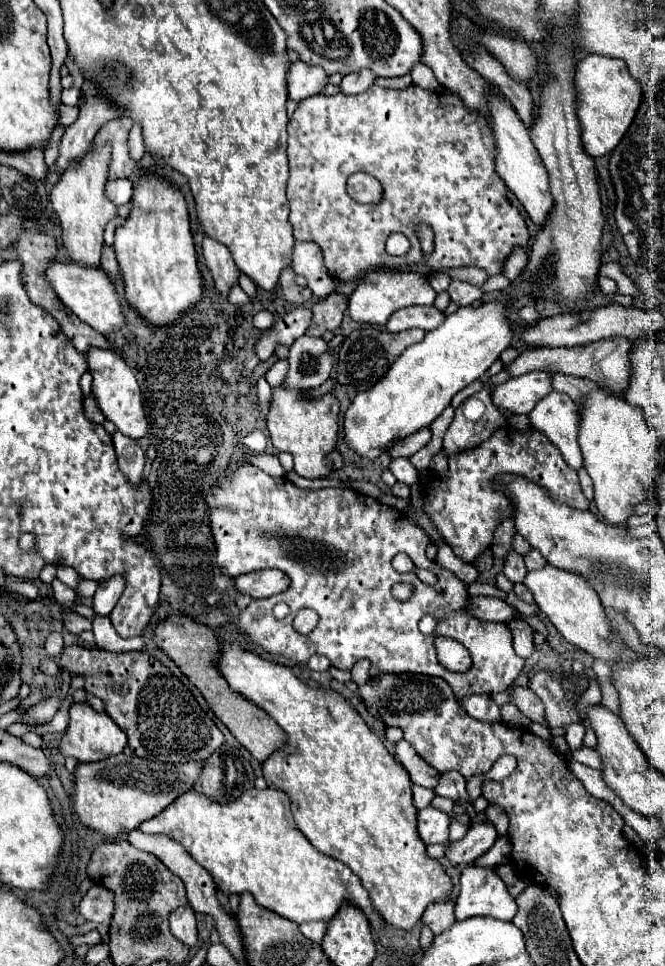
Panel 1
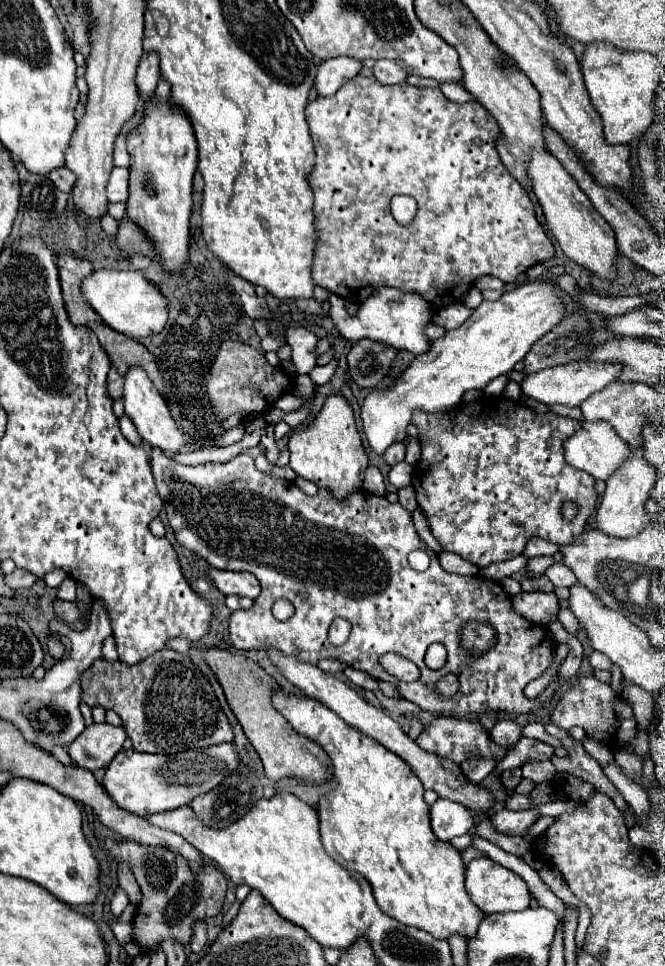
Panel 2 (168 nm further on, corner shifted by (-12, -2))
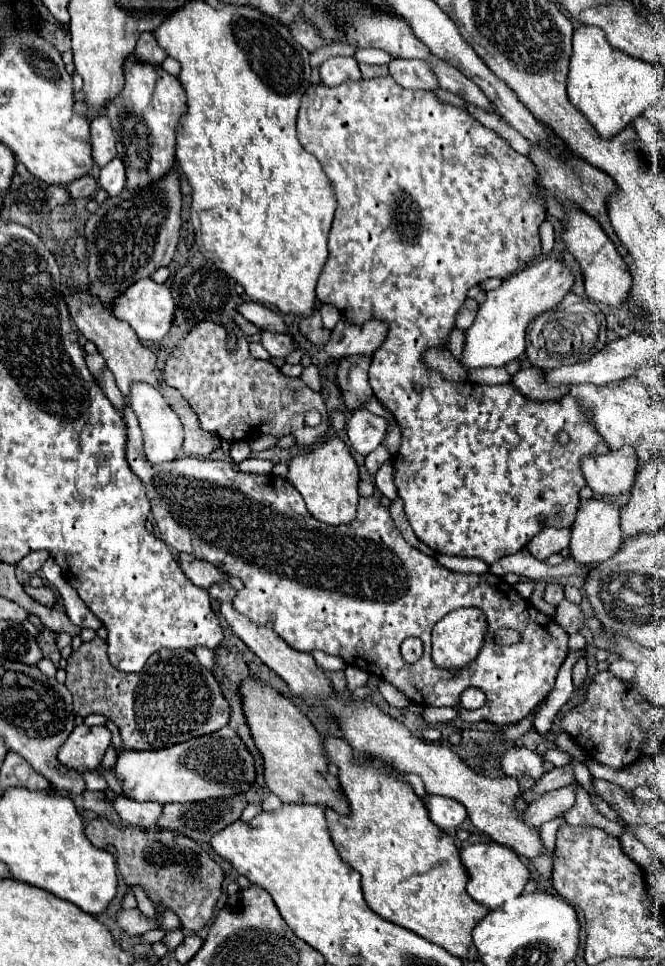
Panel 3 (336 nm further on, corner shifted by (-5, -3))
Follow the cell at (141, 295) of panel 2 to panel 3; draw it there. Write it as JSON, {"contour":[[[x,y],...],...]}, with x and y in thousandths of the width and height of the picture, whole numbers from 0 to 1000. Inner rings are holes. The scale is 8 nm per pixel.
{"contour":[[[221,287],[221,289],[200,293],[173,312],[170,326],[182,332],[191,332],[203,341],[203,345],[212,353],[242,353],[257,339],[254,334],[260,334],[260,330],[263,330],[263,312],[260,312],[260,307],[257,307],[257,303],[248,295],[239,295],[239,293],[233,293],[230,289]]]}

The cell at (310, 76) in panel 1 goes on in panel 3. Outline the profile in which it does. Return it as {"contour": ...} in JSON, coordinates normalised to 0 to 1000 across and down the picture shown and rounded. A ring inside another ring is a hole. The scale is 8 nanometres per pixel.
{"contour":[[[495,59],[483,67],[483,84],[492,90],[513,88],[516,84],[540,84],[543,73],[534,59]]]}

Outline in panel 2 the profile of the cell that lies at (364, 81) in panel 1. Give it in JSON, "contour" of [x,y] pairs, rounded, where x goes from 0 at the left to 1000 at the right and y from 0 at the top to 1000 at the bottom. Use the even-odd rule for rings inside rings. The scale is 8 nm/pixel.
{"contour":[[[568,62],[562,66],[562,81],[577,89],[605,87],[611,83],[611,75],[605,75],[589,62]]]}

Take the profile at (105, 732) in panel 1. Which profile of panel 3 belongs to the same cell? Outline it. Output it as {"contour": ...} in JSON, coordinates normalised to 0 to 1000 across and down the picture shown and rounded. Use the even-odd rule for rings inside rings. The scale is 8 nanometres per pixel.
{"contour":[[[116,751],[89,775],[89,790],[113,798],[143,798],[167,771],[161,753]]]}

